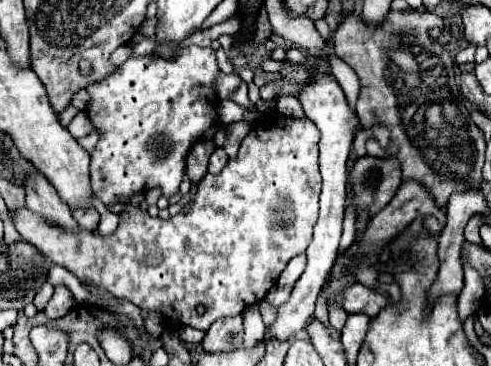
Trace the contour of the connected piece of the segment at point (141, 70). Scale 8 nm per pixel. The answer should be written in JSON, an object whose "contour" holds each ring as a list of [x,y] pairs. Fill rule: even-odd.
{"contour":[[[188,46],[178,48],[178,58],[166,60],[152,56],[128,58],[112,76],[104,82],[90,84],[86,88],[91,99],[86,114],[92,124],[102,132],[102,138],[92,152],[92,190],[106,207],[118,202],[120,196],[132,196],[134,192],[162,188],[166,198],[172,198],[178,192],[186,170],[186,156],[190,148],[200,142],[202,134],[216,124],[218,116],[218,98],[214,94],[214,76],[218,74],[216,54],[212,48]]]}

